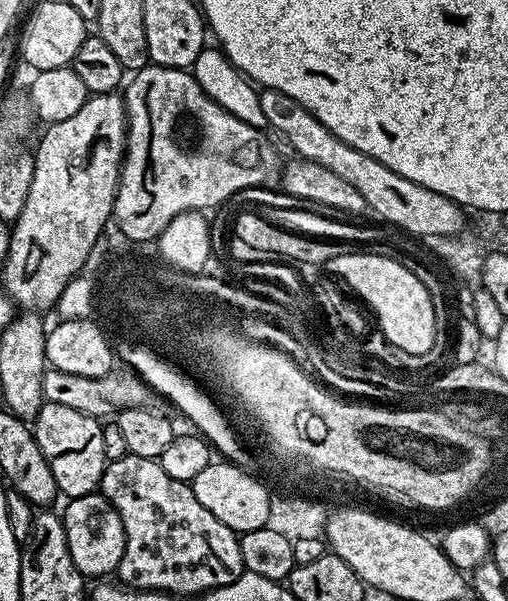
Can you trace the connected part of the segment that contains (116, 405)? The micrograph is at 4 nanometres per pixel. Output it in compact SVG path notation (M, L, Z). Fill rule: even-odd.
M48 367L41 378L43 399L46 403L70 406L72 410L81 410L81 414L89 414L96 418L114 417L125 408L152 407L157 400L155 392L139 376L127 370L122 371L112 370L106 376L85 378L85 374L65 374L65 370Z

